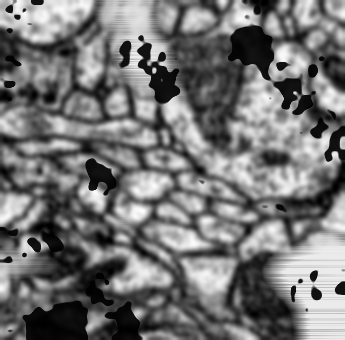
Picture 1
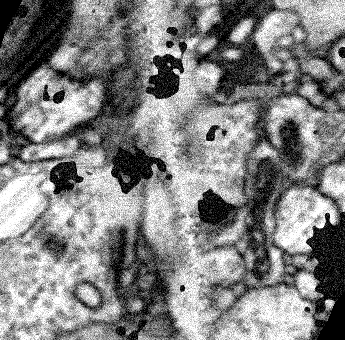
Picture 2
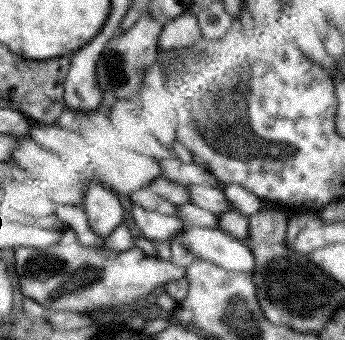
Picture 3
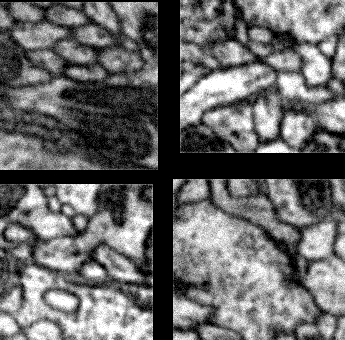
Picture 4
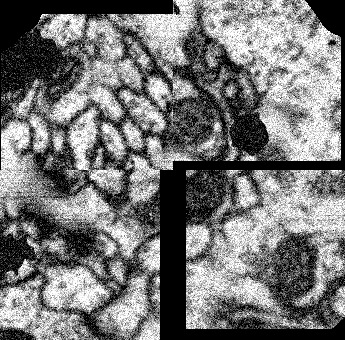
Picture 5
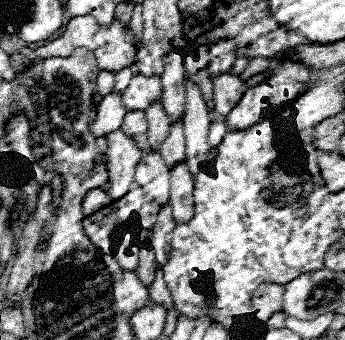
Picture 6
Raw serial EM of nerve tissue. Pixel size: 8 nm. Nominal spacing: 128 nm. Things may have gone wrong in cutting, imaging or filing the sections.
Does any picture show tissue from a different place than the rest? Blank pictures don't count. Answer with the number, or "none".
2

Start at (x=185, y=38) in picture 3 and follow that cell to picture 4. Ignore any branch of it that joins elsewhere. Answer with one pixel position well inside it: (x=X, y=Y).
(x=240, y=184)

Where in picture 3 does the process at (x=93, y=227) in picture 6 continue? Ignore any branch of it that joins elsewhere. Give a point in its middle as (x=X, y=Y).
(x=224, y=304)

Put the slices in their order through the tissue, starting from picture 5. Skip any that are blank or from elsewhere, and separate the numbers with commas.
5, 4, 6, 1, 3

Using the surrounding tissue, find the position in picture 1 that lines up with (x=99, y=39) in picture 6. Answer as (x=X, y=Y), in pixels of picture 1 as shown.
(x=28, y=211)

